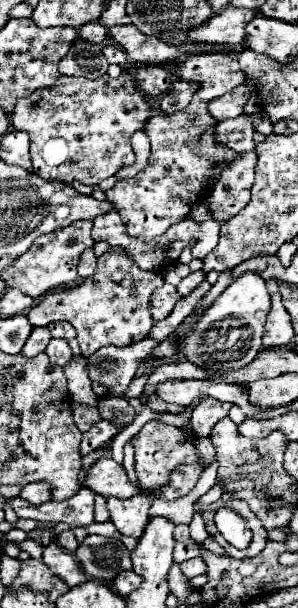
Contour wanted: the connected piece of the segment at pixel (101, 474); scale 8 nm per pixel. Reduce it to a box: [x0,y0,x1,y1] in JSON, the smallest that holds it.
[84,458,140,498]

